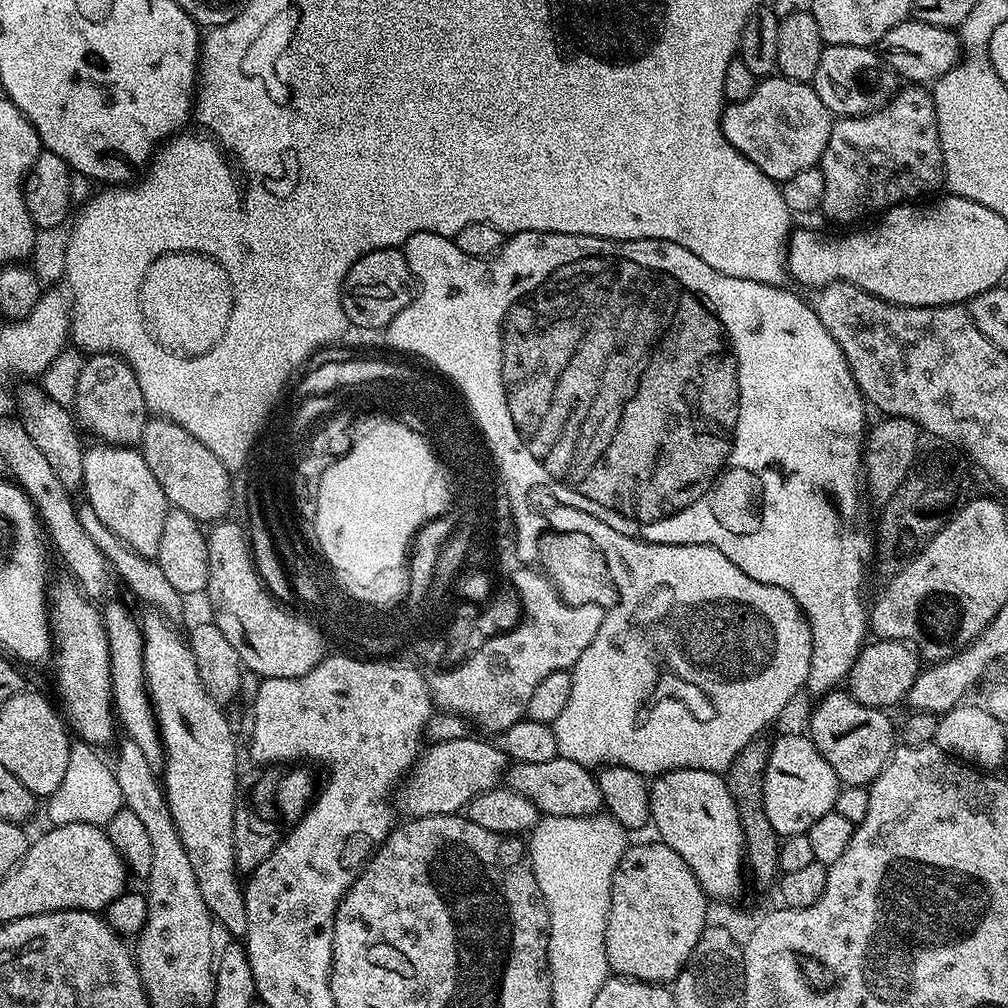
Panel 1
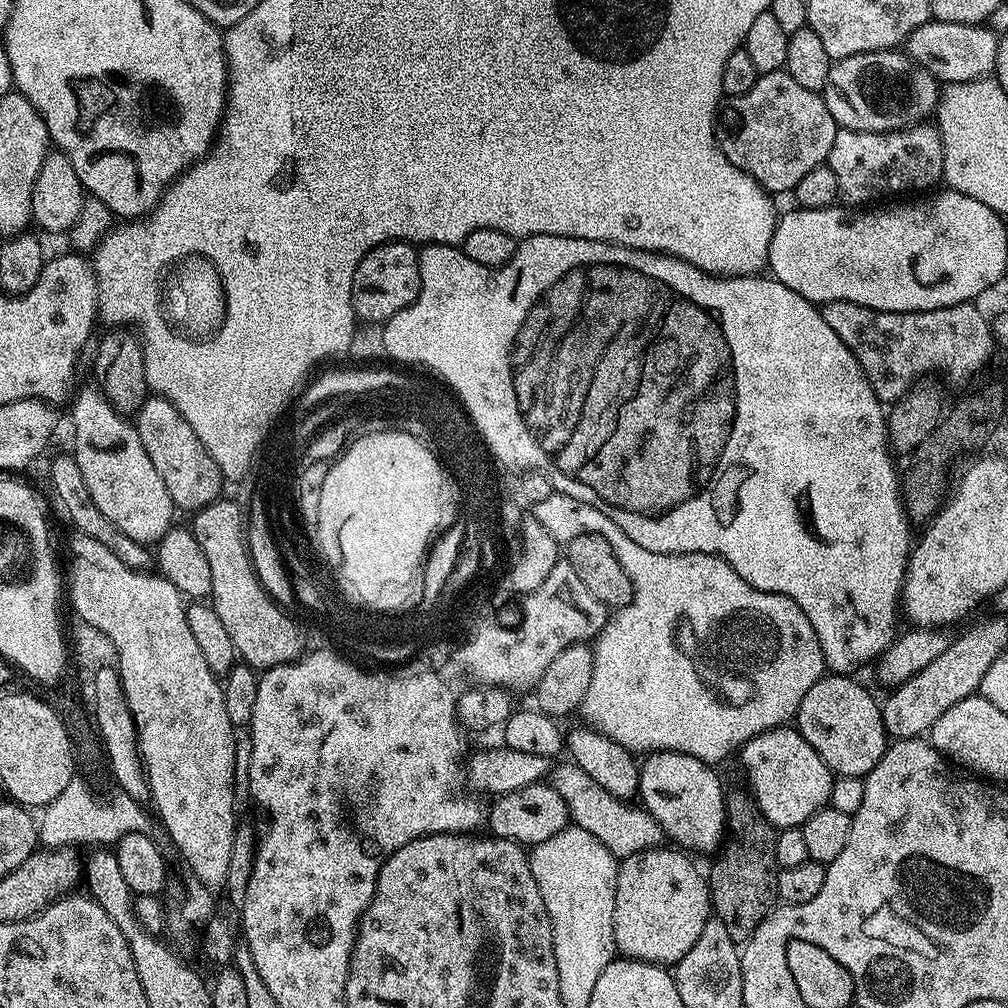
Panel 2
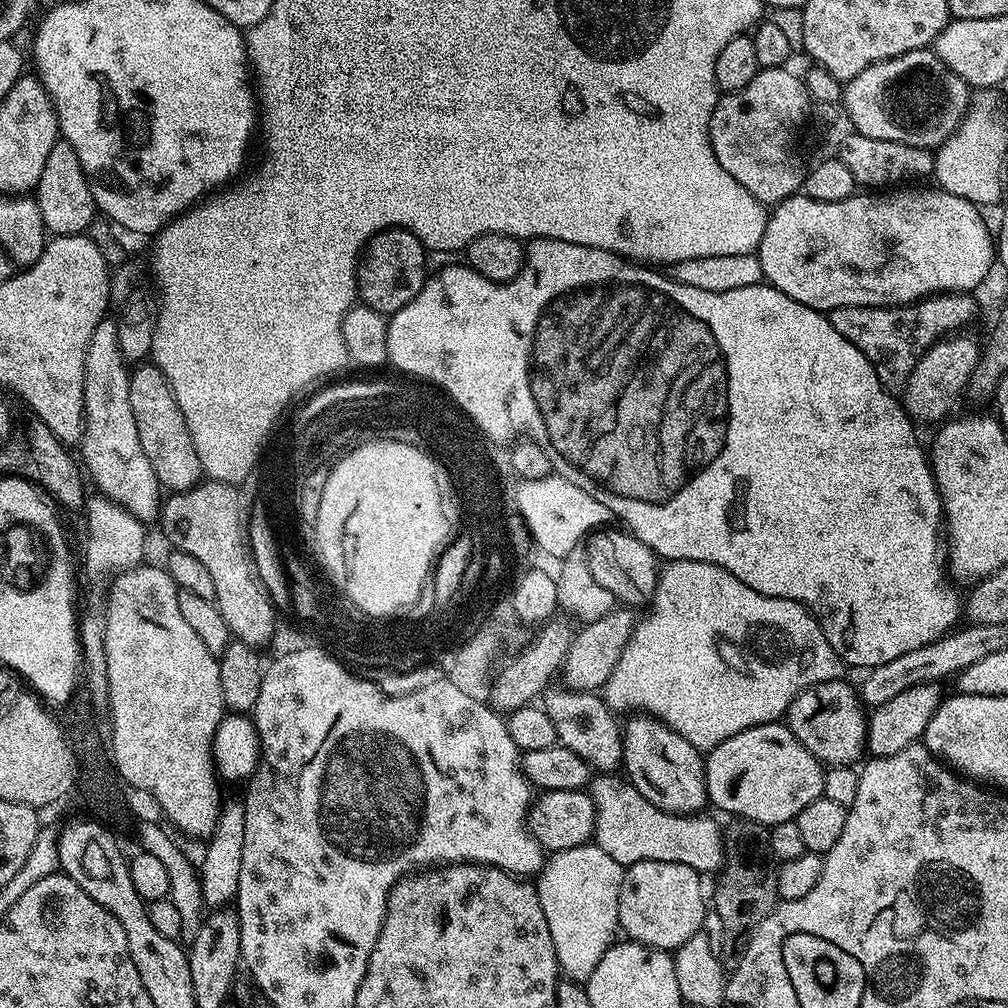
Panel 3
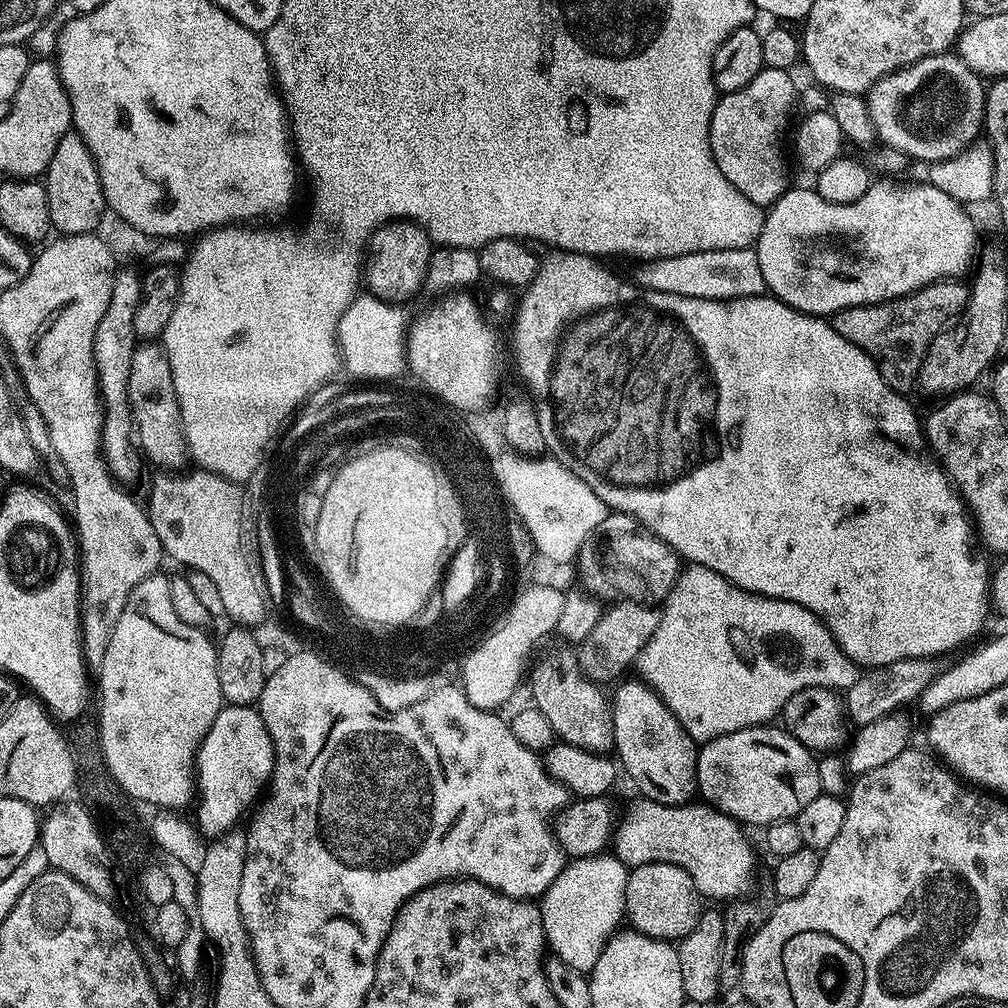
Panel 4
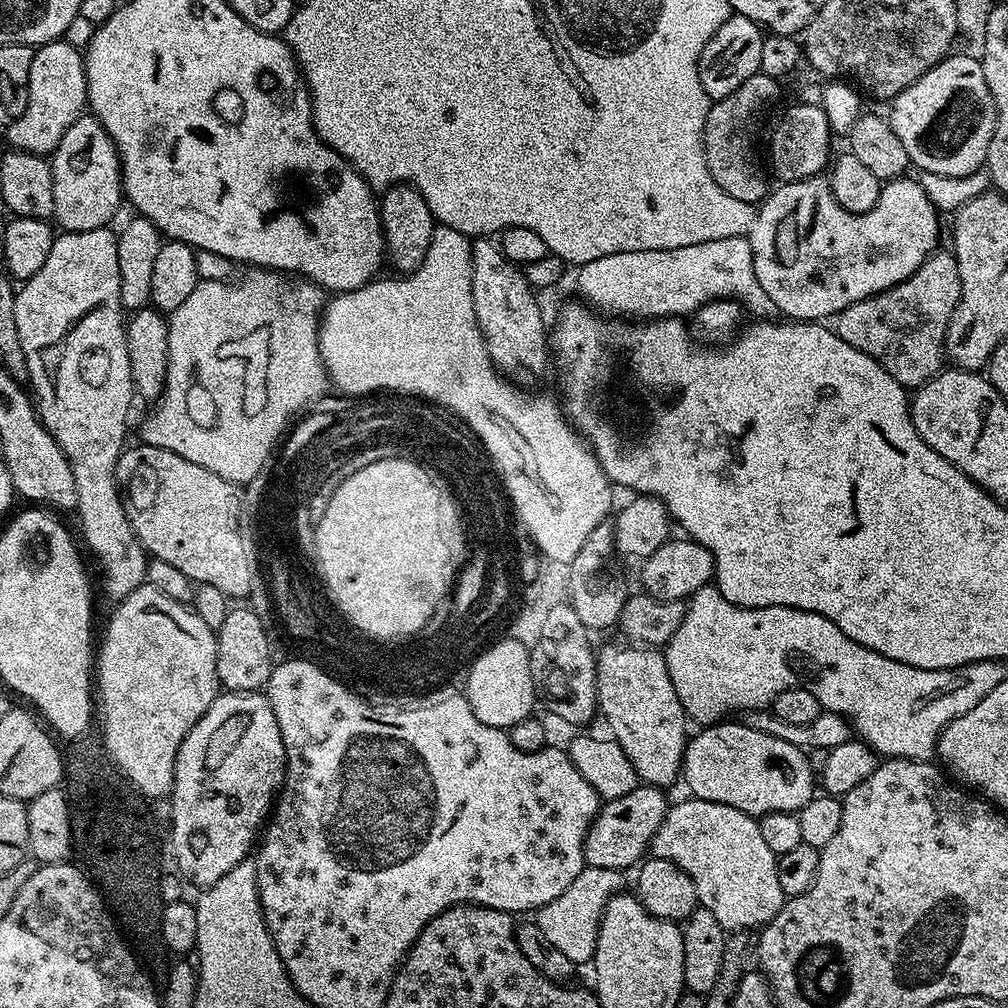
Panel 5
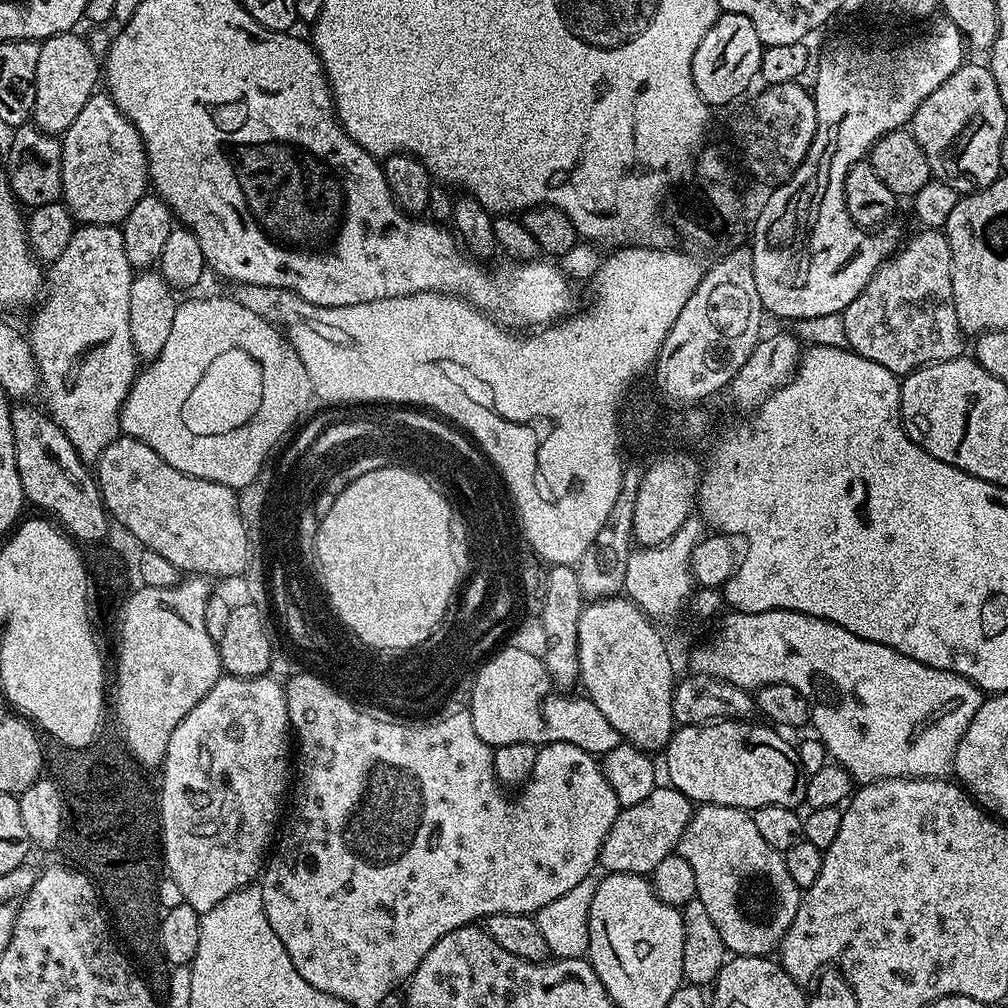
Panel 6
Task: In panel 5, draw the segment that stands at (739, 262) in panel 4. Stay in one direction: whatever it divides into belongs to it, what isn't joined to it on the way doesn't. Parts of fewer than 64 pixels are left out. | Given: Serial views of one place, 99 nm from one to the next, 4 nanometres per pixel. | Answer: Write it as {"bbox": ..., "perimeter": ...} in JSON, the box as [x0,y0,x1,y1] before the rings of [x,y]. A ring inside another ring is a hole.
{"bbox":[576,236,777,320],"perimeter":[[[748,236],[718,238],[718,242],[698,242],[698,246],[682,246],[678,250],[606,254],[606,258],[594,258],[594,262],[579,265],[577,272],[580,273],[576,276],[576,288],[585,296],[581,297],[593,309],[620,318],[684,318],[687,312],[695,313],[714,300],[733,300],[747,311],[749,308],[753,317],[763,320],[777,315],[770,294],[758,282]]]}

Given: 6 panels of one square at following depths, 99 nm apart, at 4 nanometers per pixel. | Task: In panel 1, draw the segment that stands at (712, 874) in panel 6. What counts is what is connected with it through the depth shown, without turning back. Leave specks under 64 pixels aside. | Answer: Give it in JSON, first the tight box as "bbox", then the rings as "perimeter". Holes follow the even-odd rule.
{"bbox":[506,756,601,816],"perimeter":[[[564,756],[550,762],[513,763],[506,773],[507,787],[530,798],[544,816],[594,816],[601,811],[600,785],[587,767]]]}

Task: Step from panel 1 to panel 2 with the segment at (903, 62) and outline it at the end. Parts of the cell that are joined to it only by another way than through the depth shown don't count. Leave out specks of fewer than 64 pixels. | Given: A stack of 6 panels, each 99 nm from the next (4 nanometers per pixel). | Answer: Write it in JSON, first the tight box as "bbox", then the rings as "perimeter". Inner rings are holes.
{"bbox":[906,18,999,85],"perimeter":[[[929,18],[908,35],[906,55],[945,85],[961,84],[982,80],[995,73],[999,45],[997,33],[984,24],[959,24]]]}

